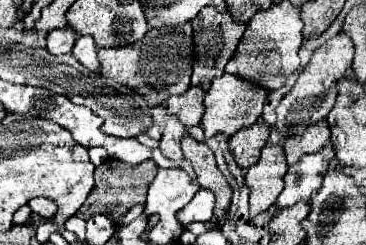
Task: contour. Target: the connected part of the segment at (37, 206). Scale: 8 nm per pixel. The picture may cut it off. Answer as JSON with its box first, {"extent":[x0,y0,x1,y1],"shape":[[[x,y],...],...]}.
{"extent":[28,197,58,219],"shape":[[[36,197],[36,199],[28,201],[28,205],[30,205],[32,213],[36,213],[36,215],[40,215],[44,219],[52,217],[56,213],[56,209],[58,209],[58,205],[52,199],[46,199],[46,197]]]}

